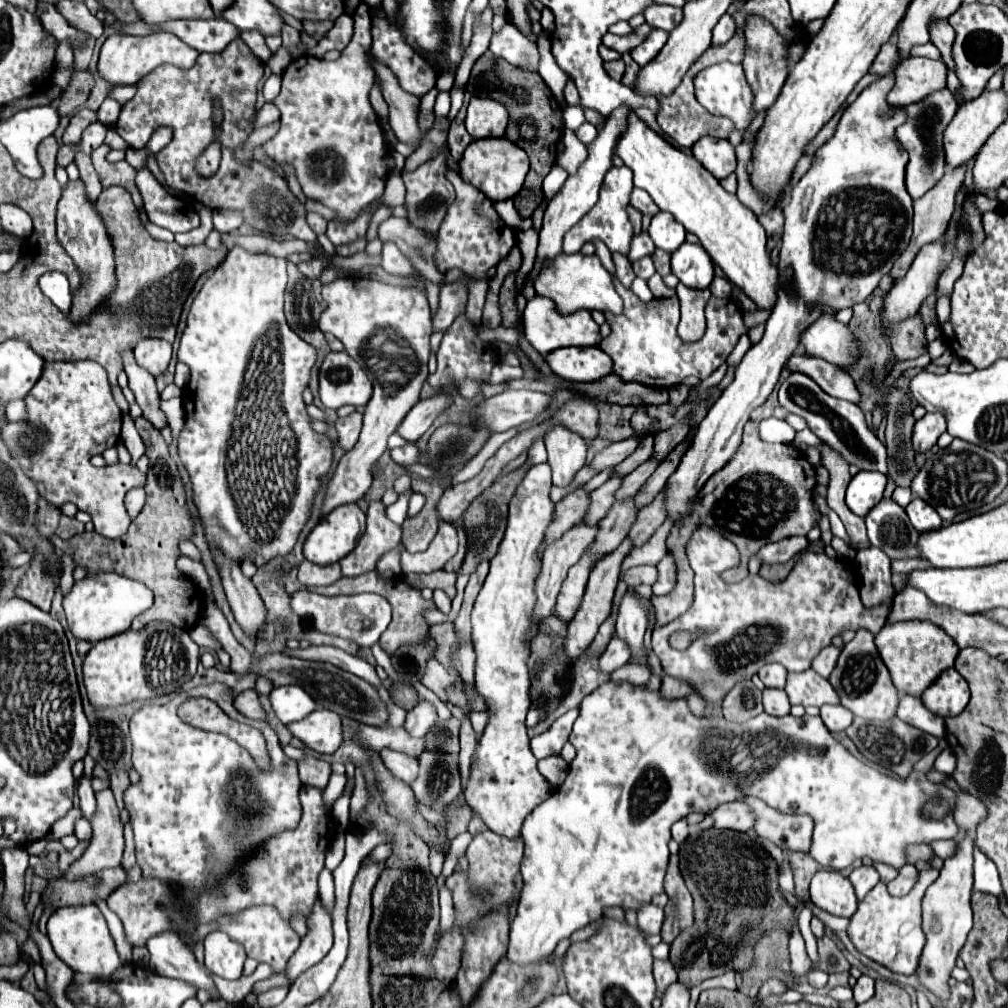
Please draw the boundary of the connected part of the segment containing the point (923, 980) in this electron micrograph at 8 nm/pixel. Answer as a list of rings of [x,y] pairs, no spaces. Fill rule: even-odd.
[[[965,833],[959,841],[959,849],[953,857],[945,859],[939,879],[927,889],[923,897],[923,931],[925,931],[925,947],[917,965],[917,979],[923,987],[927,987],[941,1001],[949,999],[949,977],[955,967],[957,955],[967,939],[967,933],[973,925],[971,915],[971,889],[973,889],[973,835]]]

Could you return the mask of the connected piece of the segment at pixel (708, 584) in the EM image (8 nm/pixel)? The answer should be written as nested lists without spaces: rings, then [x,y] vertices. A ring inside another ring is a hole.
[[[703,525],[693,531],[693,535],[687,543],[687,557],[689,557],[691,569],[695,573],[693,605],[673,623],[655,627],[653,635],[651,635],[651,647],[655,651],[655,655],[659,657],[663,671],[667,675],[673,675],[673,677],[679,677],[679,679],[691,683],[699,691],[699,695],[703,695],[703,699],[707,701],[707,713],[711,713],[711,705],[717,699],[723,699],[725,693],[735,683],[751,679],[767,663],[777,661],[787,671],[799,673],[799,671],[809,669],[811,661],[819,655],[819,651],[825,649],[827,645],[831,645],[831,639],[835,635],[841,635],[843,629],[853,629],[853,631],[867,629],[873,635],[879,633],[879,629],[887,621],[887,615],[889,615],[891,603],[893,603],[891,599],[887,599],[879,605],[865,607],[859,597],[859,587],[857,587],[857,577],[855,577],[853,565],[847,561],[831,559],[825,553],[813,553],[813,551],[801,553],[799,561],[793,565],[793,569],[785,581],[769,583],[761,575],[749,575],[735,585],[727,585],[721,579],[721,573],[739,565],[739,551],[719,531],[713,531],[711,527],[703,527]],[[677,629],[683,629],[683,631],[701,629],[701,631],[705,631],[705,635],[701,635],[697,641],[693,641],[689,645],[689,649],[675,651],[669,647],[667,639]]]

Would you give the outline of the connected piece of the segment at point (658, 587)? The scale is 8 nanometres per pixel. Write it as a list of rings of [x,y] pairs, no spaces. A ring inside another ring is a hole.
[[[665,555],[657,563],[657,569],[659,569],[659,581],[653,585],[655,597],[667,595],[675,587],[675,581],[677,581],[677,567],[675,567],[675,561],[673,561],[671,555]]]

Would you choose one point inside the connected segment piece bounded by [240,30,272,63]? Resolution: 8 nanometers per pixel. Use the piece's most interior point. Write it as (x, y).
(254, 40)

